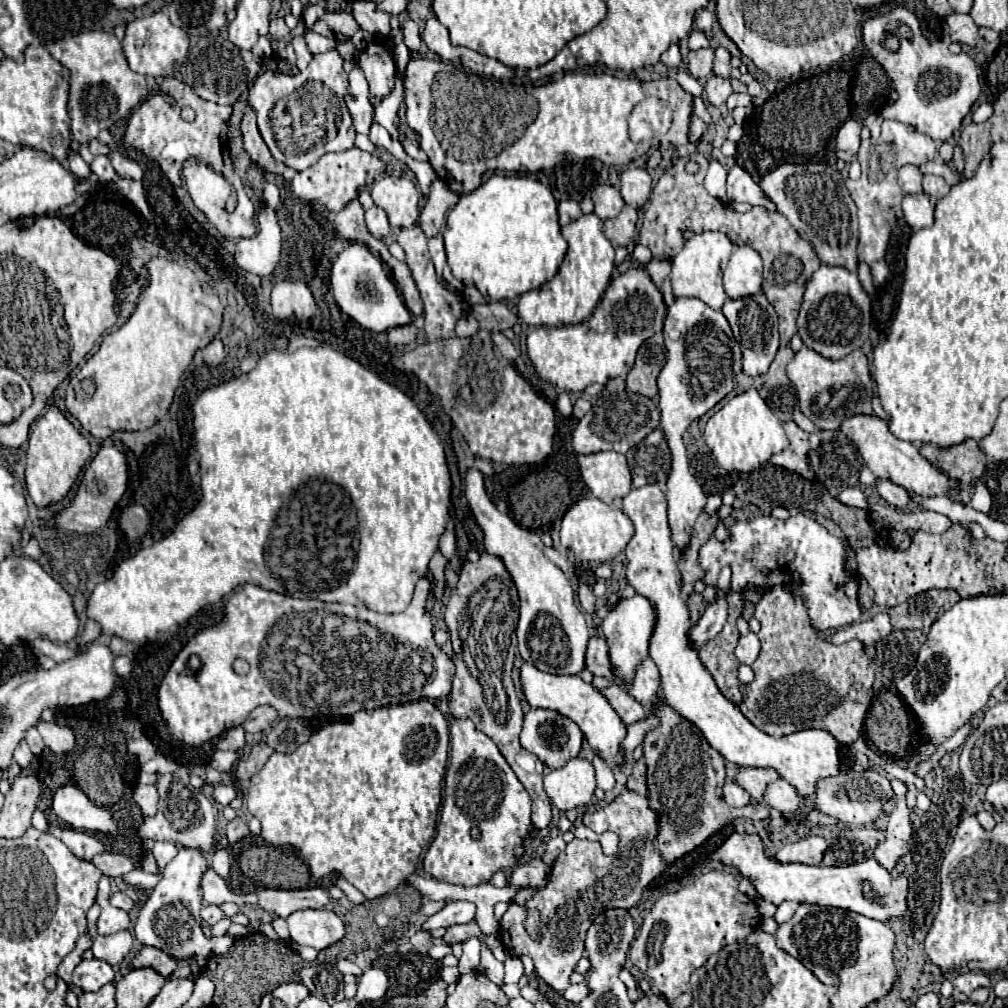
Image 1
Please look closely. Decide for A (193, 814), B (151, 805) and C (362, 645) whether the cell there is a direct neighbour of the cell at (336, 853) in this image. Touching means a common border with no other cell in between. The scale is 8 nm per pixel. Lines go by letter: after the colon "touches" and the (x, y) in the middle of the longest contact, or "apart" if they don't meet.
A: apart
B: apart
C: touches (383, 706)

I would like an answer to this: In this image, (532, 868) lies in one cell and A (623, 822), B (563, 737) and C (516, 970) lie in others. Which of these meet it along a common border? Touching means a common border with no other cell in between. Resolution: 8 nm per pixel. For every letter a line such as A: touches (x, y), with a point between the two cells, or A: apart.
A: touches (548, 877)
B: apart
C: apart

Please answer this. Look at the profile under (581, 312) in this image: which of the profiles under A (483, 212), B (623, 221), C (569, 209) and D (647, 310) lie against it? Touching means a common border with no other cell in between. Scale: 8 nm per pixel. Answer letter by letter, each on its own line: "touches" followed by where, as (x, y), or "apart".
A: touches (557, 270)
B: touches (607, 237)
C: touches (572, 222)
D: touches (580, 321)

